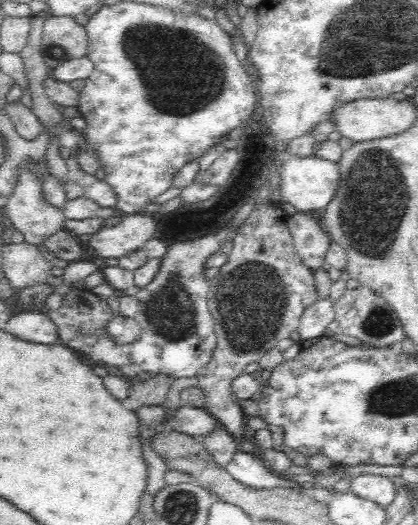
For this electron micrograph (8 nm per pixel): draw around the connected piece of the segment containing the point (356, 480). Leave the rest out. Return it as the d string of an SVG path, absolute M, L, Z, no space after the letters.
M360 474L351 478L350 492L365 500L373 501L387 508L396 495L396 486L390 477L374 474Z

